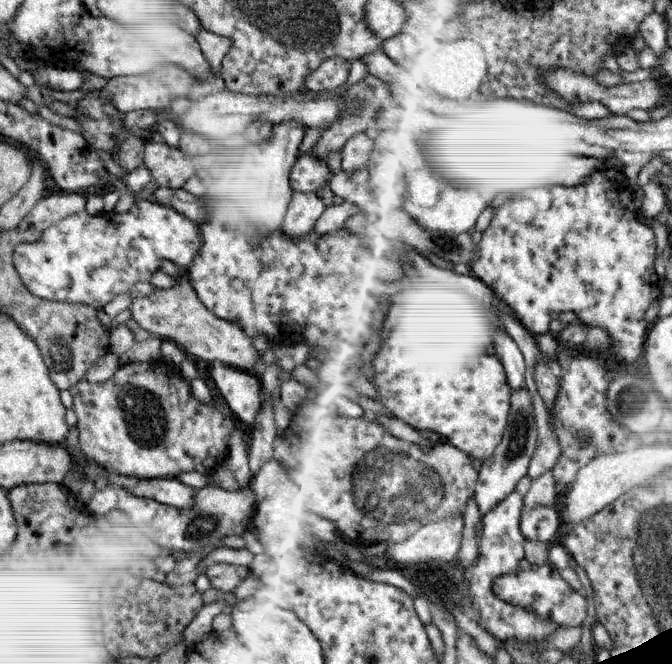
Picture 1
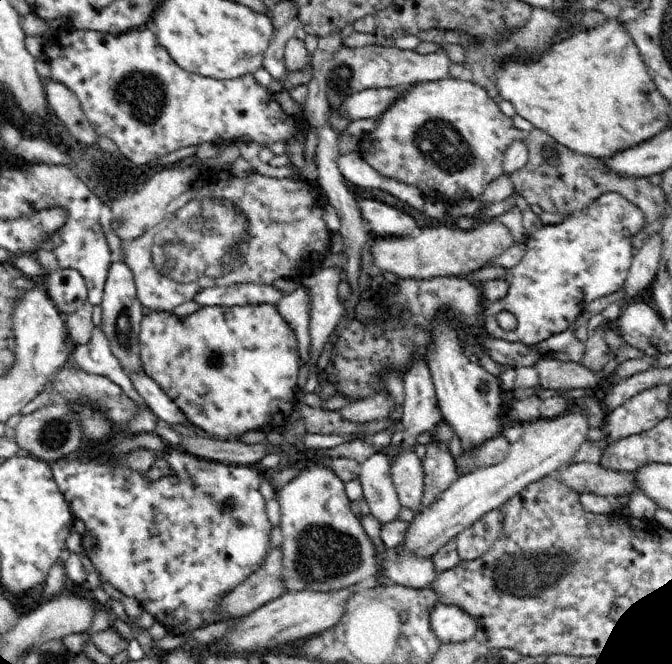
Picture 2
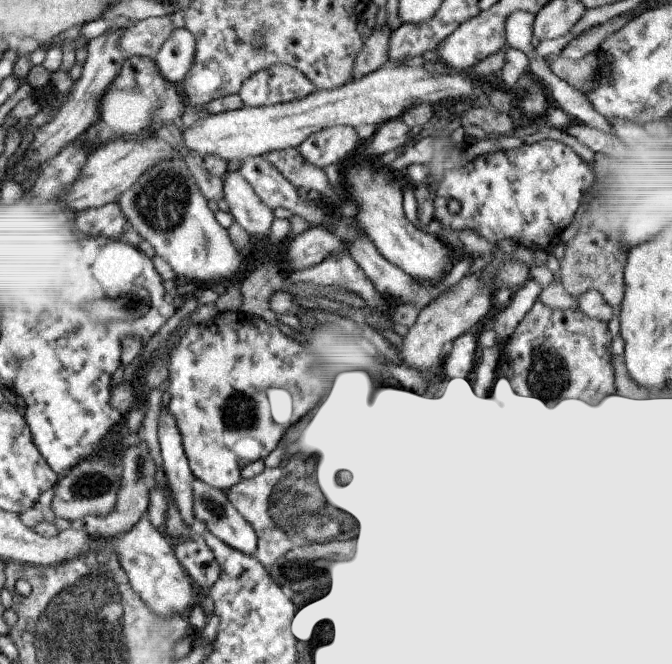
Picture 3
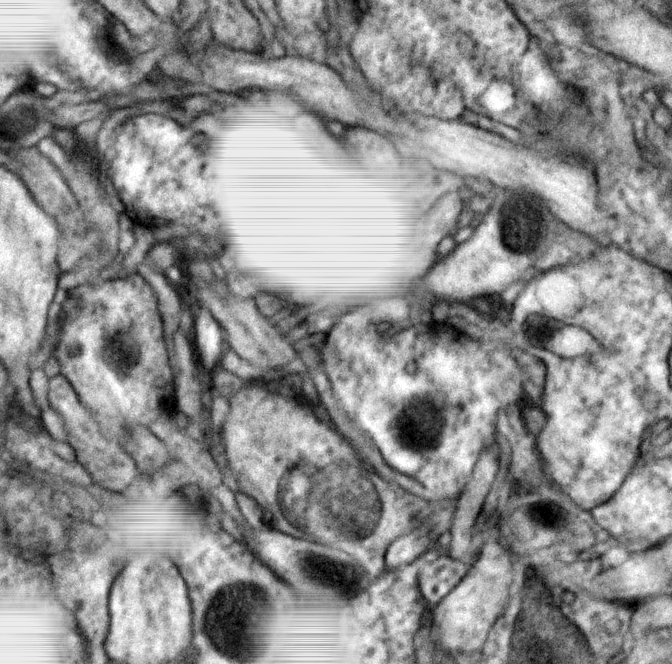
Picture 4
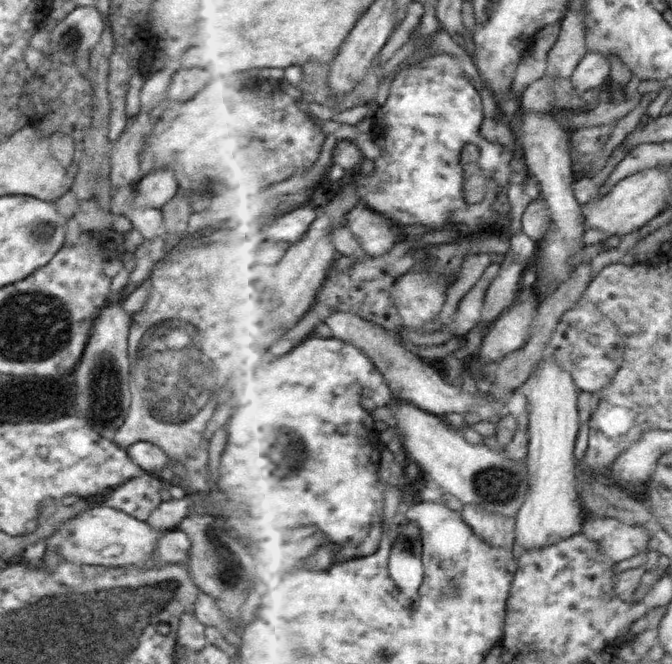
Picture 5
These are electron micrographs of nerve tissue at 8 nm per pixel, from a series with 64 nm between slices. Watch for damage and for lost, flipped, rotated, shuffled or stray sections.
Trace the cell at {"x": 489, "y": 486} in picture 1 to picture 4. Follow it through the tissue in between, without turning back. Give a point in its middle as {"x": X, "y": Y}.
{"x": 410, "y": 549}

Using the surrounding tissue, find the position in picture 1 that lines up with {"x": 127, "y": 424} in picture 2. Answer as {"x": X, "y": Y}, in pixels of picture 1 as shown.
{"x": 557, "y": 374}

